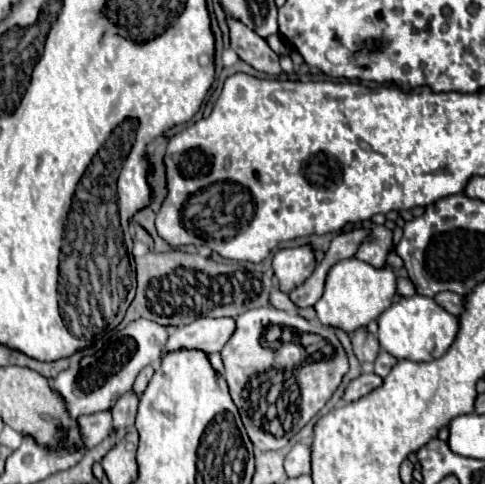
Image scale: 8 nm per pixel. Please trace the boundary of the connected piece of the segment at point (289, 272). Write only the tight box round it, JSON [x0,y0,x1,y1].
[272,245,316,293]

